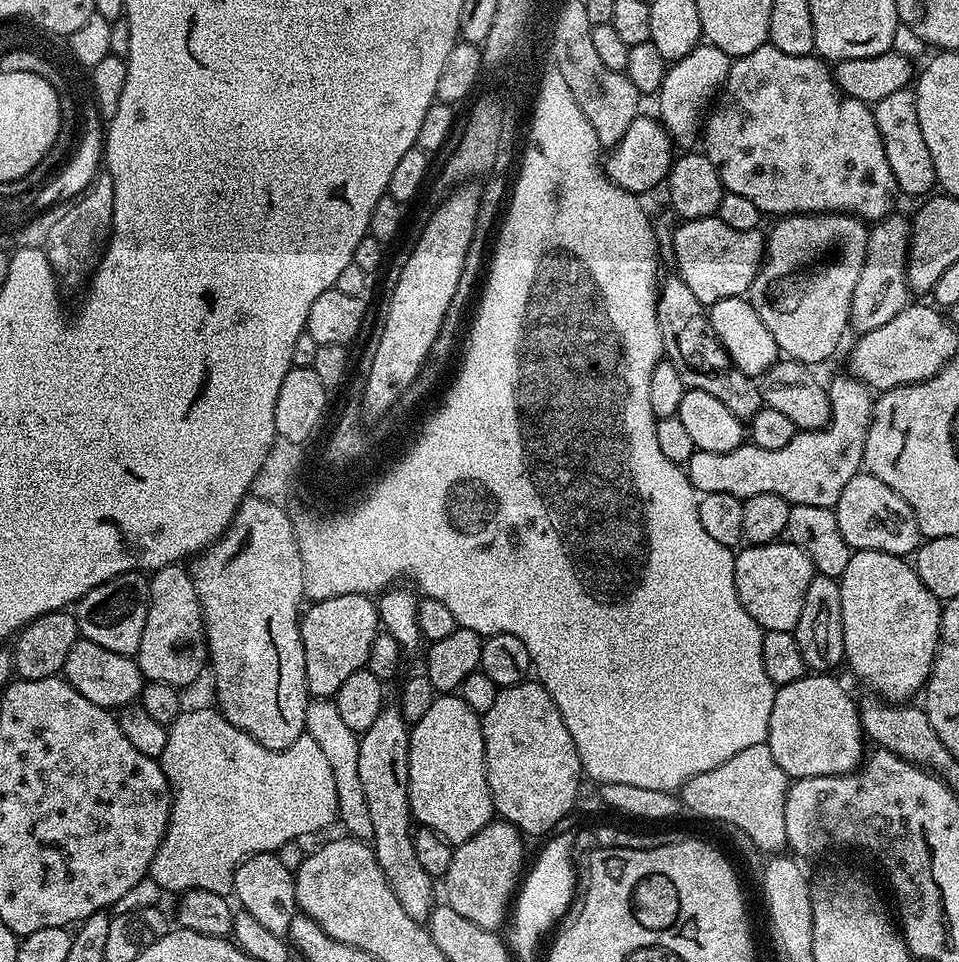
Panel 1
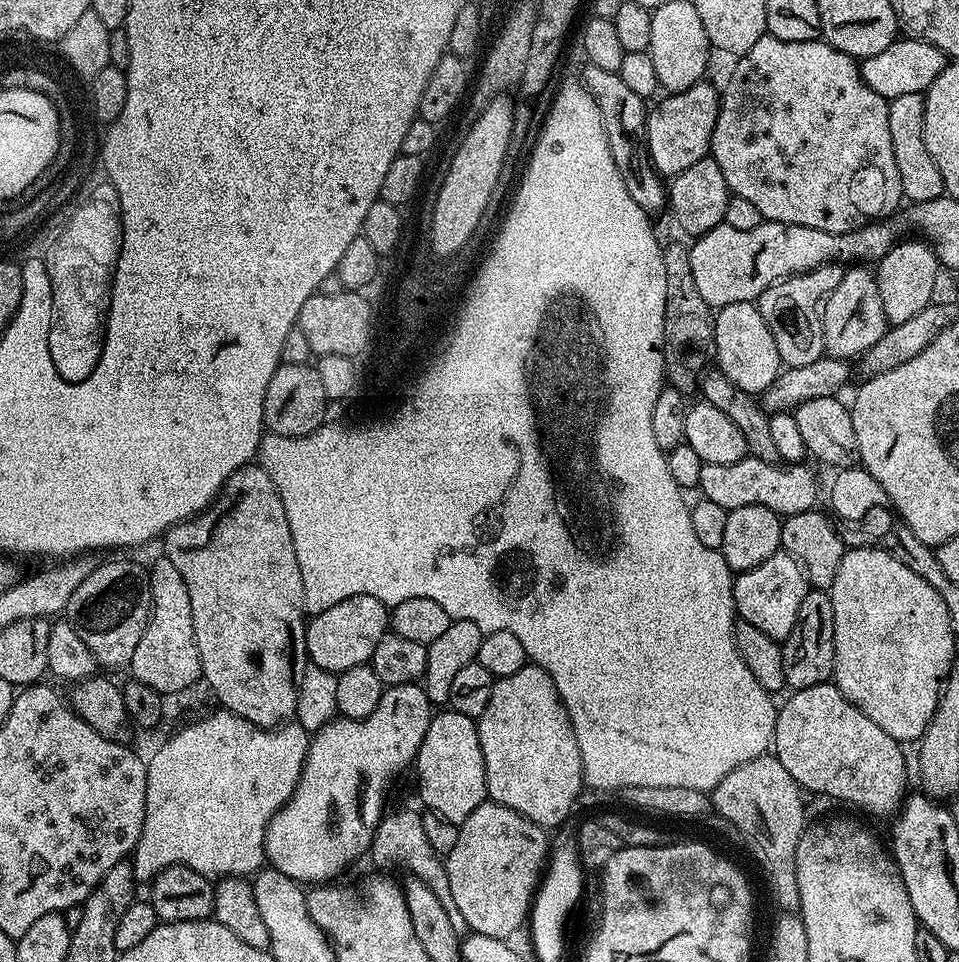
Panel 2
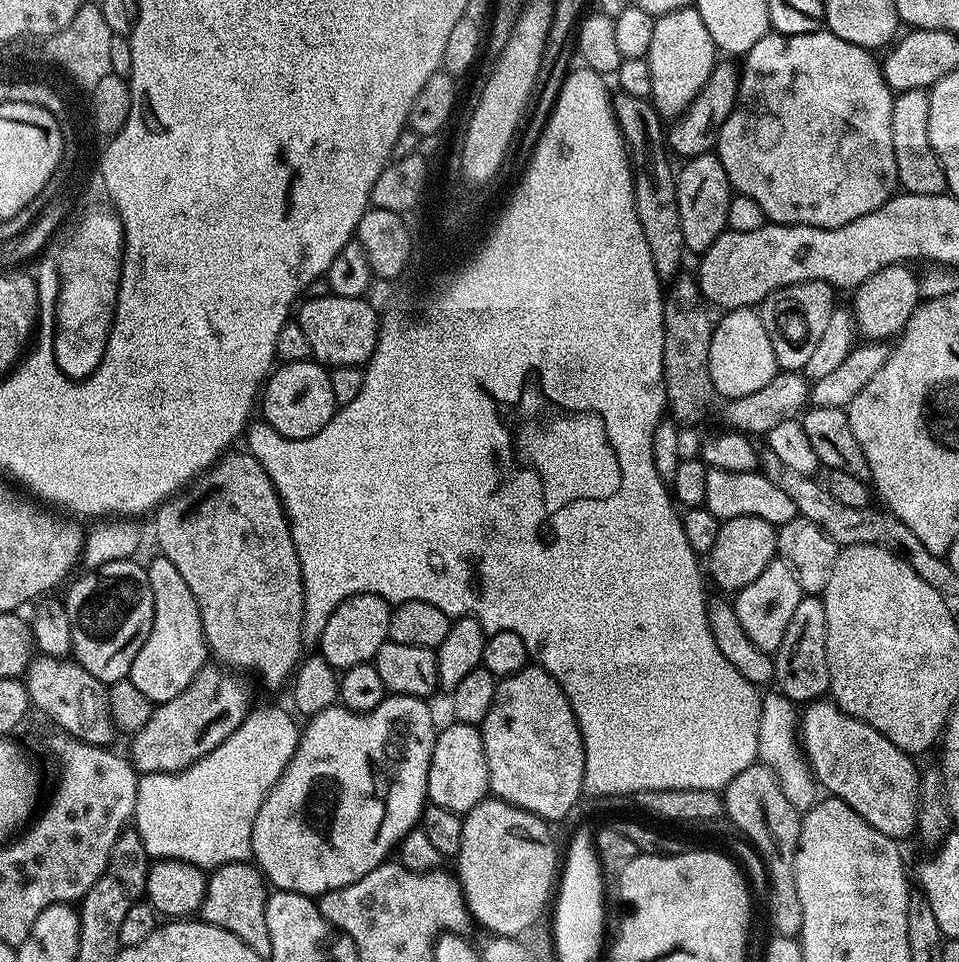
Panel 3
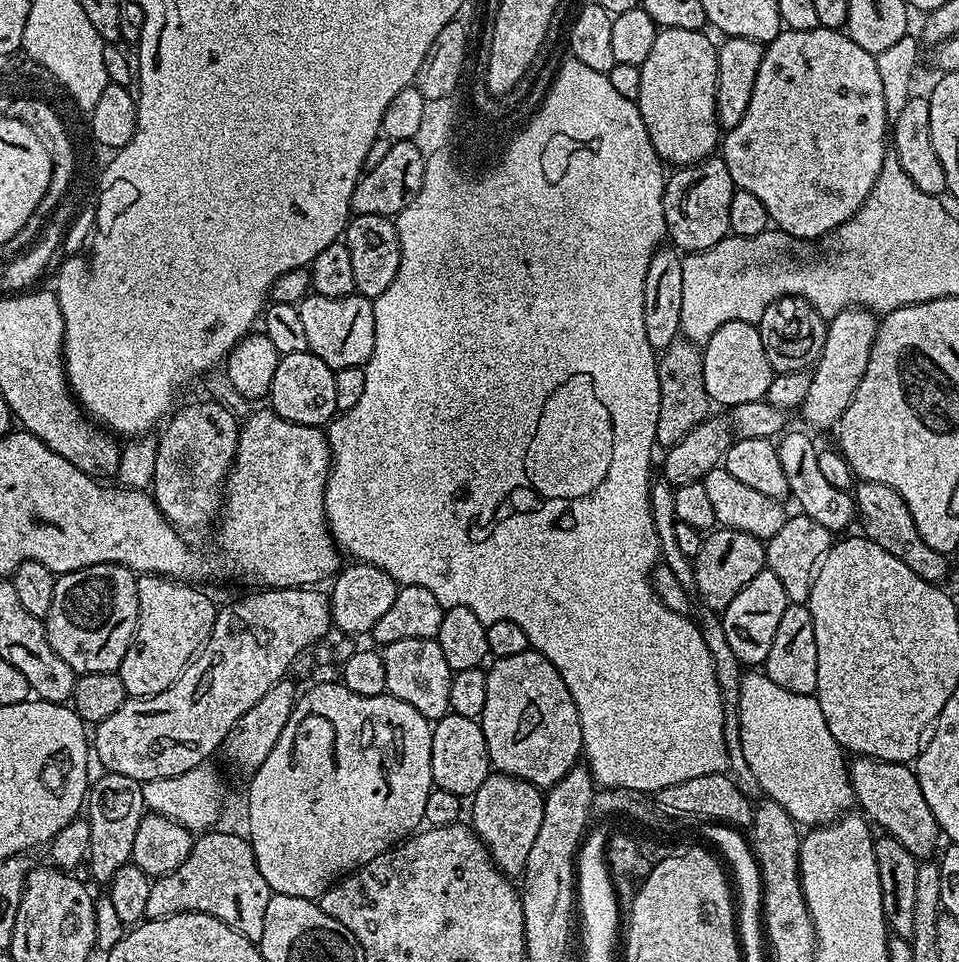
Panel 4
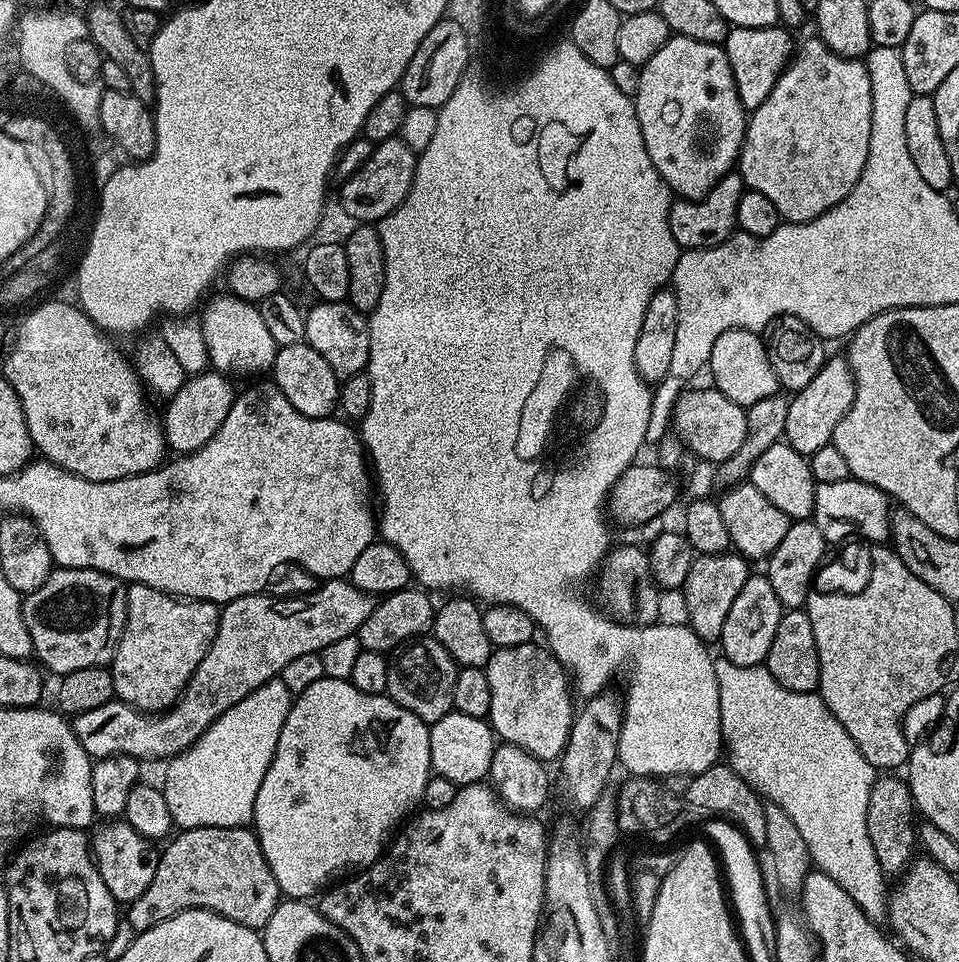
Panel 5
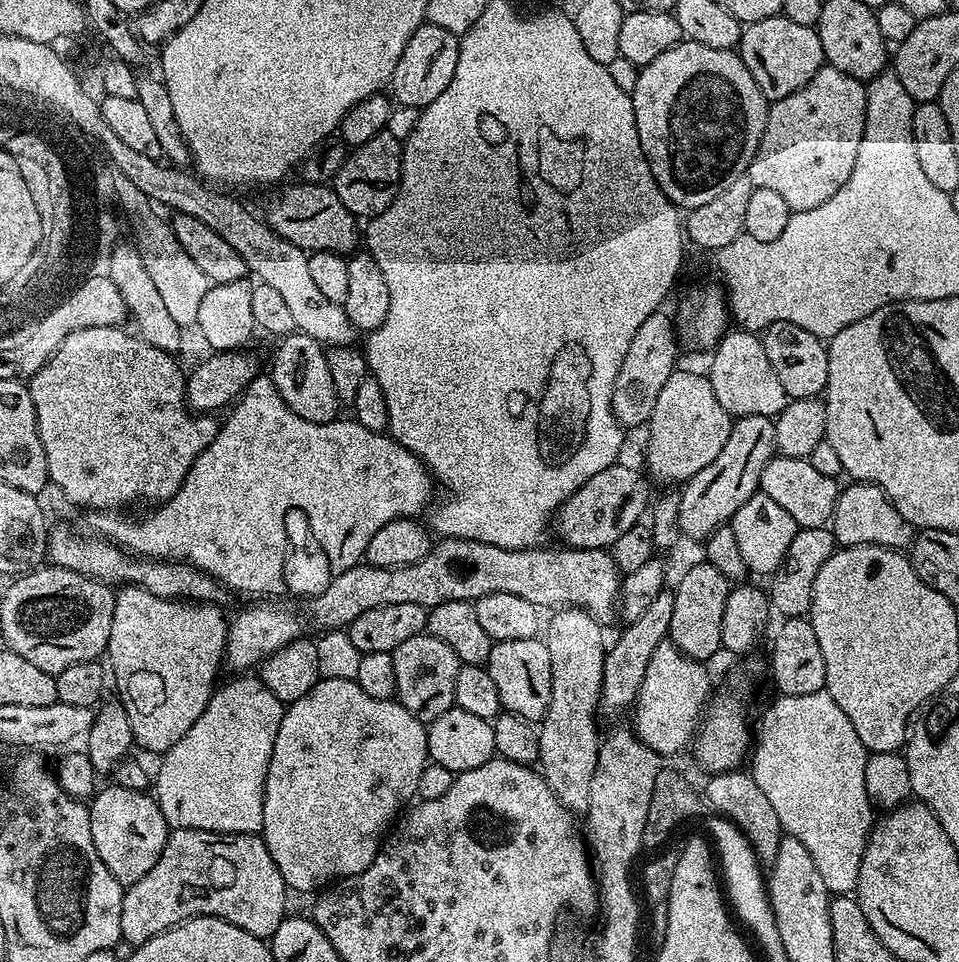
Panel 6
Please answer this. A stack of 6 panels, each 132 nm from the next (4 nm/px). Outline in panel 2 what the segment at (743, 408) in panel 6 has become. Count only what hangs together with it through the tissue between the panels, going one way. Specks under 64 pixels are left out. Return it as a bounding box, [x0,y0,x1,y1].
[711,302,782,394]

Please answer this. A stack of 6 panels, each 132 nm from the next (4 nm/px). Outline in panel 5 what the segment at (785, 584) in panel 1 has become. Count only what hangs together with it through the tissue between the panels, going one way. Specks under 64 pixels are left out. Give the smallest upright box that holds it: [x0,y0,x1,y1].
[718,574,786,666]

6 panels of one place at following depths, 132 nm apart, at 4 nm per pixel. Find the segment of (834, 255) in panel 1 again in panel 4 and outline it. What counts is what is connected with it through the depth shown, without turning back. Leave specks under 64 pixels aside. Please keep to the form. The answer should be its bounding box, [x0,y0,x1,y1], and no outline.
[758,296,828,373]

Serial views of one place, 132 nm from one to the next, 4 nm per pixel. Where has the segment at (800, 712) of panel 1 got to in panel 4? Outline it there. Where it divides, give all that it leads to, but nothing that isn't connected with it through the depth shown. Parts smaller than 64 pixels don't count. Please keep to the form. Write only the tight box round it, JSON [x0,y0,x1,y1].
[850,756,942,861]

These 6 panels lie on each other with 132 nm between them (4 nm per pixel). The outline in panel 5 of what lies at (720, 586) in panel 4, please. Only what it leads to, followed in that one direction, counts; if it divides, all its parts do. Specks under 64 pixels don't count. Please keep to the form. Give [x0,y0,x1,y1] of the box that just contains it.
[682,551,750,642]

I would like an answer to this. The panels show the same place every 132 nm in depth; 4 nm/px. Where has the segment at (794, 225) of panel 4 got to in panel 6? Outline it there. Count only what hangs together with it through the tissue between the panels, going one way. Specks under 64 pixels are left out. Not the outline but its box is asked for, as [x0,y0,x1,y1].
[746,66,868,212]

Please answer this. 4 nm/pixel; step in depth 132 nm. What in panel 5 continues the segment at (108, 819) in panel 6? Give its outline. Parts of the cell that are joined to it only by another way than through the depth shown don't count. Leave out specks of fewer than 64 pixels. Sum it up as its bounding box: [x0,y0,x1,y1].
[90,818,160,906]

